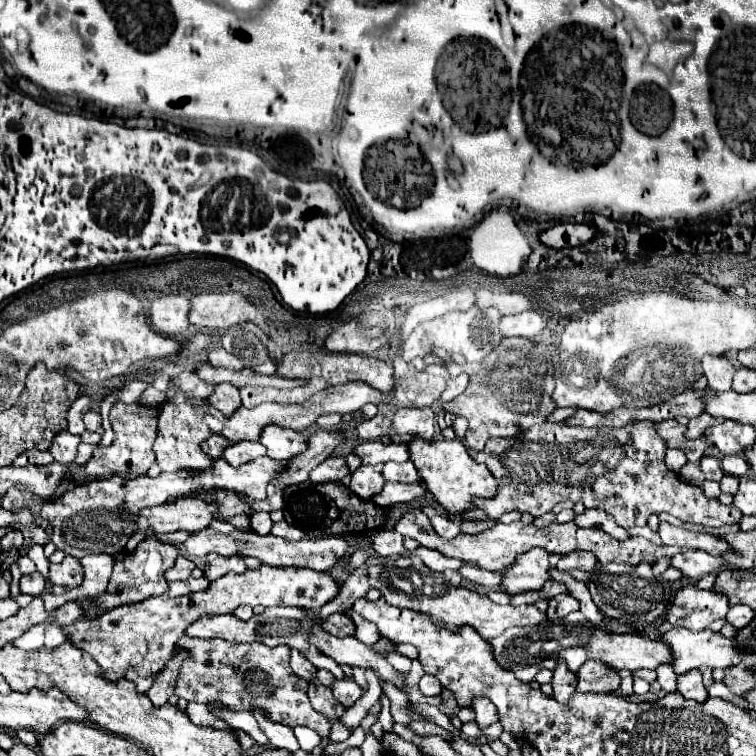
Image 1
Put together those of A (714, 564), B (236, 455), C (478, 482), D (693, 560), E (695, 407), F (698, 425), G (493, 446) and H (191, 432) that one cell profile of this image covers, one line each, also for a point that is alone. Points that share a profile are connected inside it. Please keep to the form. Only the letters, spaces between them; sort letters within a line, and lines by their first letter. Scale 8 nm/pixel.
A D
B
C
E
F
G
H

